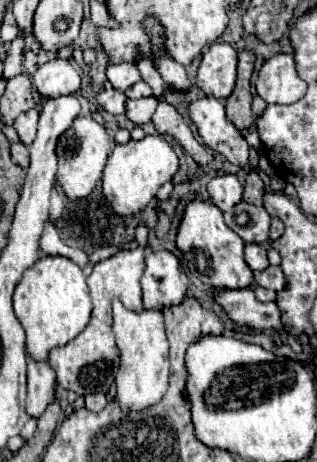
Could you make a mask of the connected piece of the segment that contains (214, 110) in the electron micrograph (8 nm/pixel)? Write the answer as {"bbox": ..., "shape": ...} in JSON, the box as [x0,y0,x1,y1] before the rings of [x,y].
{"bbox":[187,96,249,166],"shape":[[[205,96],[195,102],[189,102],[187,114],[197,126],[199,136],[211,150],[223,154],[235,166],[247,166],[249,144],[233,126],[233,122],[227,120],[225,106],[219,100]]]}

